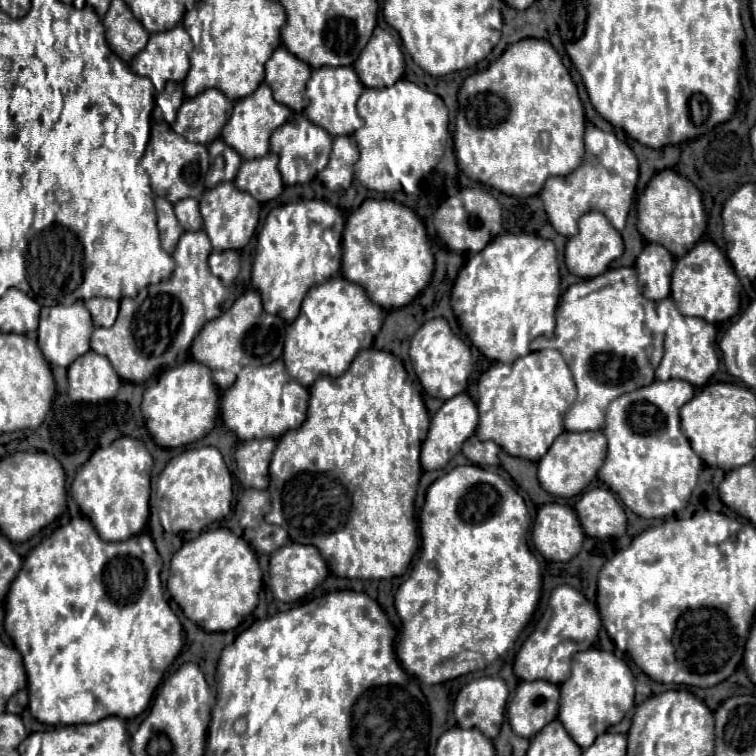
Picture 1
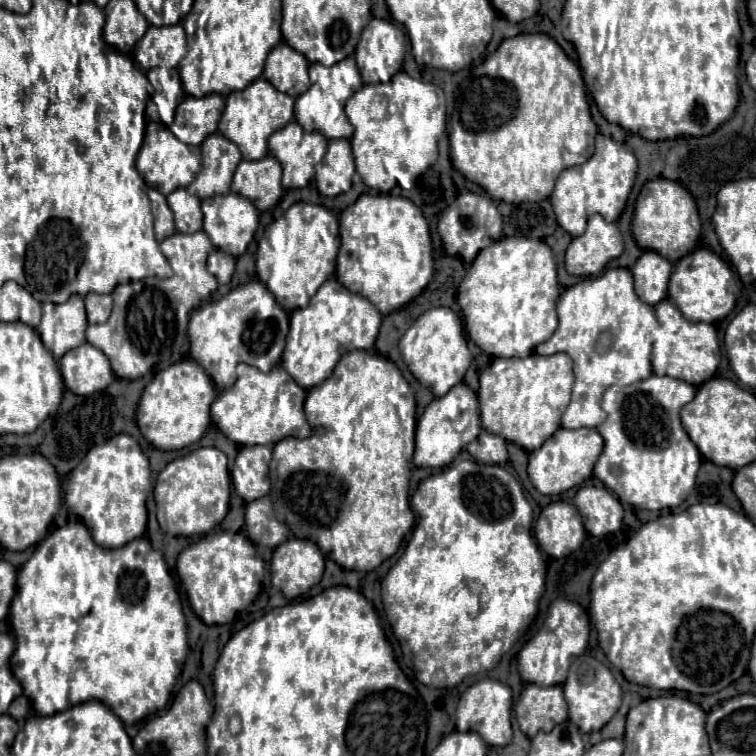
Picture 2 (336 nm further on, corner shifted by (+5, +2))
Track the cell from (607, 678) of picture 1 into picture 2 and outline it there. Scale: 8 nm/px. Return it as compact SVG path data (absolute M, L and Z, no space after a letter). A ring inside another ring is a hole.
M581 655L573 661L569 669L569 677L563 683L563 693L567 705L571 705L569 721L575 723L583 733L599 731L617 713L621 705L621 687L615 681L613 673L591 655Z

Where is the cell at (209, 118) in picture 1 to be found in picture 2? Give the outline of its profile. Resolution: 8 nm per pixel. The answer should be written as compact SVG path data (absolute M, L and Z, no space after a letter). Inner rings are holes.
M207 95L201 99L187 97L175 111L175 121L169 129L179 141L199 145L205 141L205 137L217 131L223 105L225 99L221 95Z

